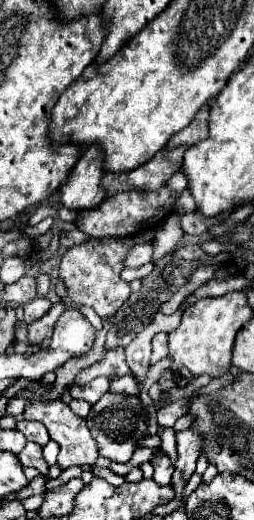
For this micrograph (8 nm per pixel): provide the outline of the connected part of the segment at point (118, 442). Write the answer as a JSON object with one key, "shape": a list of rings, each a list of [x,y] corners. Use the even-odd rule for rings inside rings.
{"shape":[[[107,392],[99,402],[91,406],[91,412],[87,416],[89,430],[93,438],[99,444],[99,454],[113,460],[113,462],[127,462],[135,452],[135,442],[145,436],[147,428],[147,412],[141,406],[141,400],[137,396],[125,396],[125,394],[111,394]]]}

